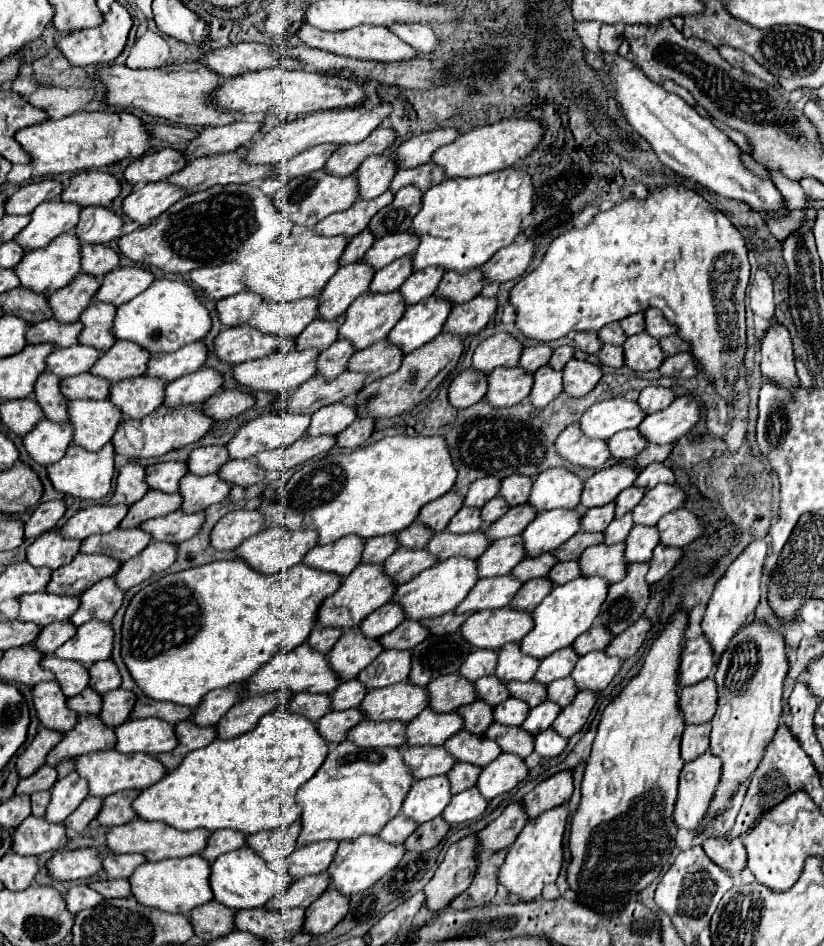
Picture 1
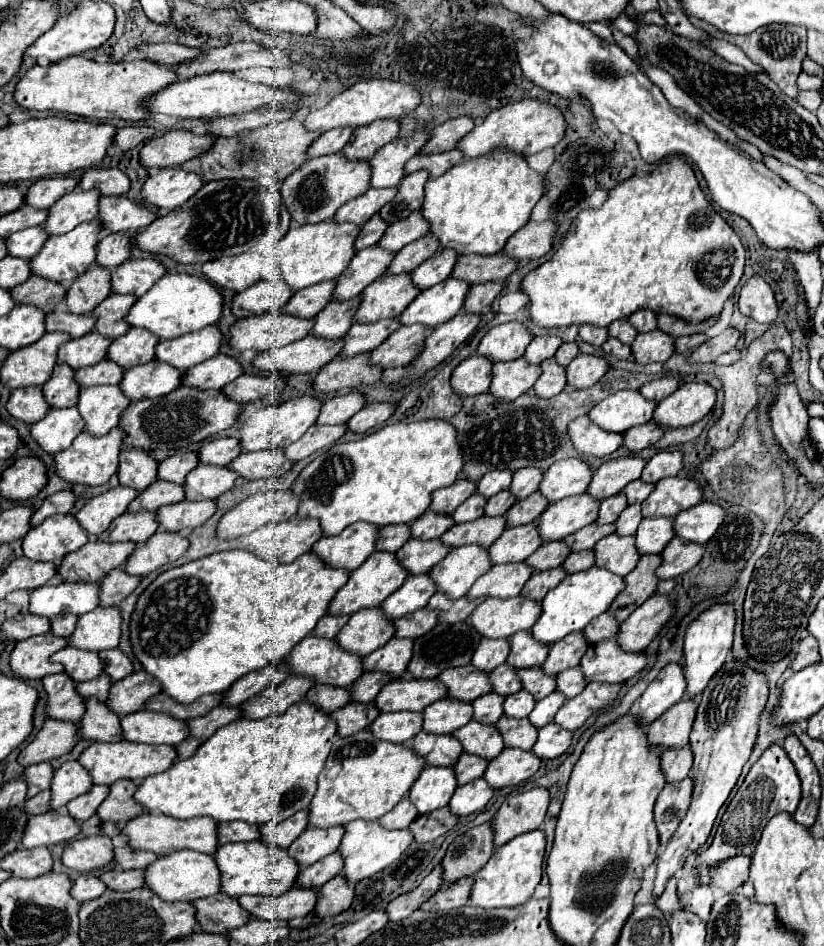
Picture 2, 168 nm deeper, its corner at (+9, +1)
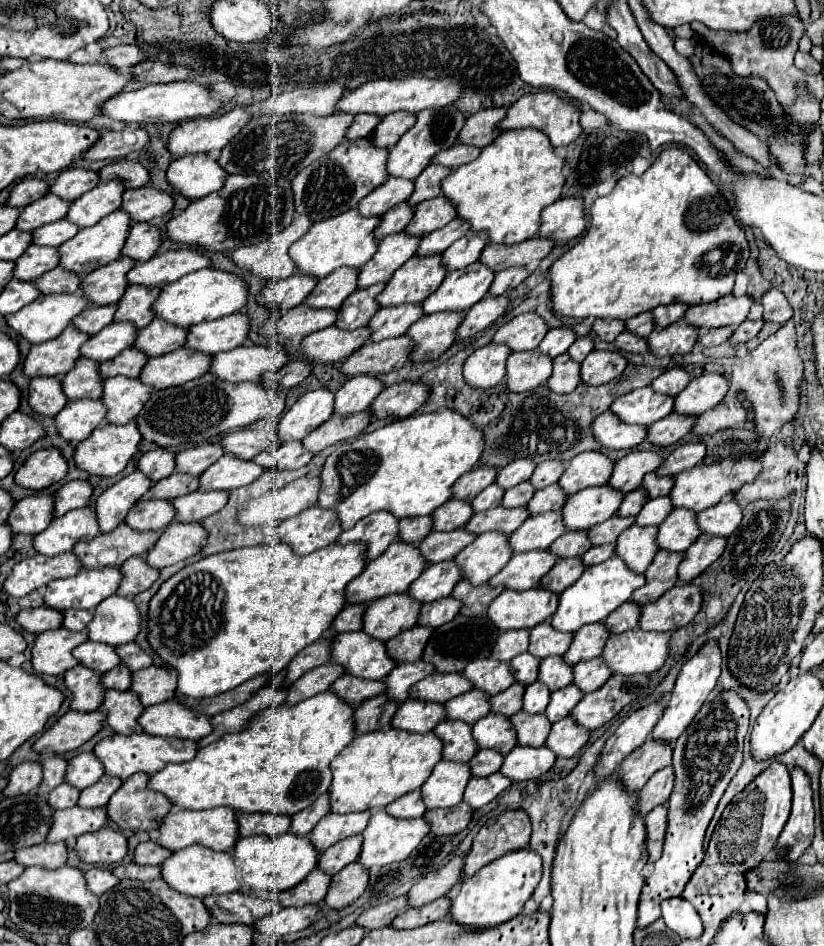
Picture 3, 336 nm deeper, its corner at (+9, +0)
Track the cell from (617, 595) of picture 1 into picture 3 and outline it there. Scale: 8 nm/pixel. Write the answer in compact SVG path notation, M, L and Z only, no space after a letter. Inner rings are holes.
M657 551L653 563L643 573L645 585L637 589L631 597L633 603L645 605L651 601L657 601L665 591L669 591L677 581L677 565L681 563L683 553L669 553L669 551Z

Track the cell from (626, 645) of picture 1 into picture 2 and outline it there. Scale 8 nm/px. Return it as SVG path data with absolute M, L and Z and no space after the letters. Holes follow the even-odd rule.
M653 594L639 606L619 630L619 644L627 650L645 650L661 628L675 616L675 602L665 594Z

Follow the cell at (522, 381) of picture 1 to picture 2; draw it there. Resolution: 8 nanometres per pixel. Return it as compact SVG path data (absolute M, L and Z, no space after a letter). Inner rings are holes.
M525 358L511 362L495 362L491 394L501 400L515 400L533 388L535 380L541 376L541 366L531 364Z

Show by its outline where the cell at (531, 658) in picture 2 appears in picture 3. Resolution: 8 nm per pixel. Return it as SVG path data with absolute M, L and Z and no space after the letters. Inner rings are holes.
M543 621L529 629L529 653L537 659L557 657L563 655L571 643L573 633L559 633L555 631L549 621Z

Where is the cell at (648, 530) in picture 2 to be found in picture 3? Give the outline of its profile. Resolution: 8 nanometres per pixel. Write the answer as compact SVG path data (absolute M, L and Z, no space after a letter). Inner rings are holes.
M673 509L667 515L667 521L663 521L657 529L659 529L659 533L657 533L657 545L661 549L667 549L667 551L685 551L701 535L699 527L695 525L695 513L691 513L687 509Z

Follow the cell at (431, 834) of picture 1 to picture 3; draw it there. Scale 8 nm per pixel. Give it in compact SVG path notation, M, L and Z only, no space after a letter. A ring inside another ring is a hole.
M459 803L449 809L433 809L425 813L427 823L431 825L431 835L455 835L461 833L471 821L471 807Z

